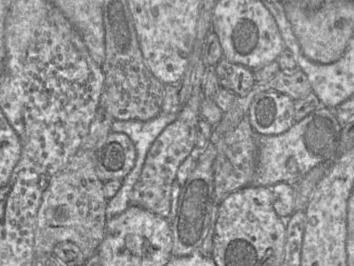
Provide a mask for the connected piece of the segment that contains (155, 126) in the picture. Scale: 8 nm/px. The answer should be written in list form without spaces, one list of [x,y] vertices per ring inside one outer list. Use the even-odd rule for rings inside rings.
[[[177,112],[159,113],[148,121],[127,120],[114,121],[112,132],[126,134],[134,143],[136,161],[134,167],[143,168],[148,151],[160,133],[177,117]]]

